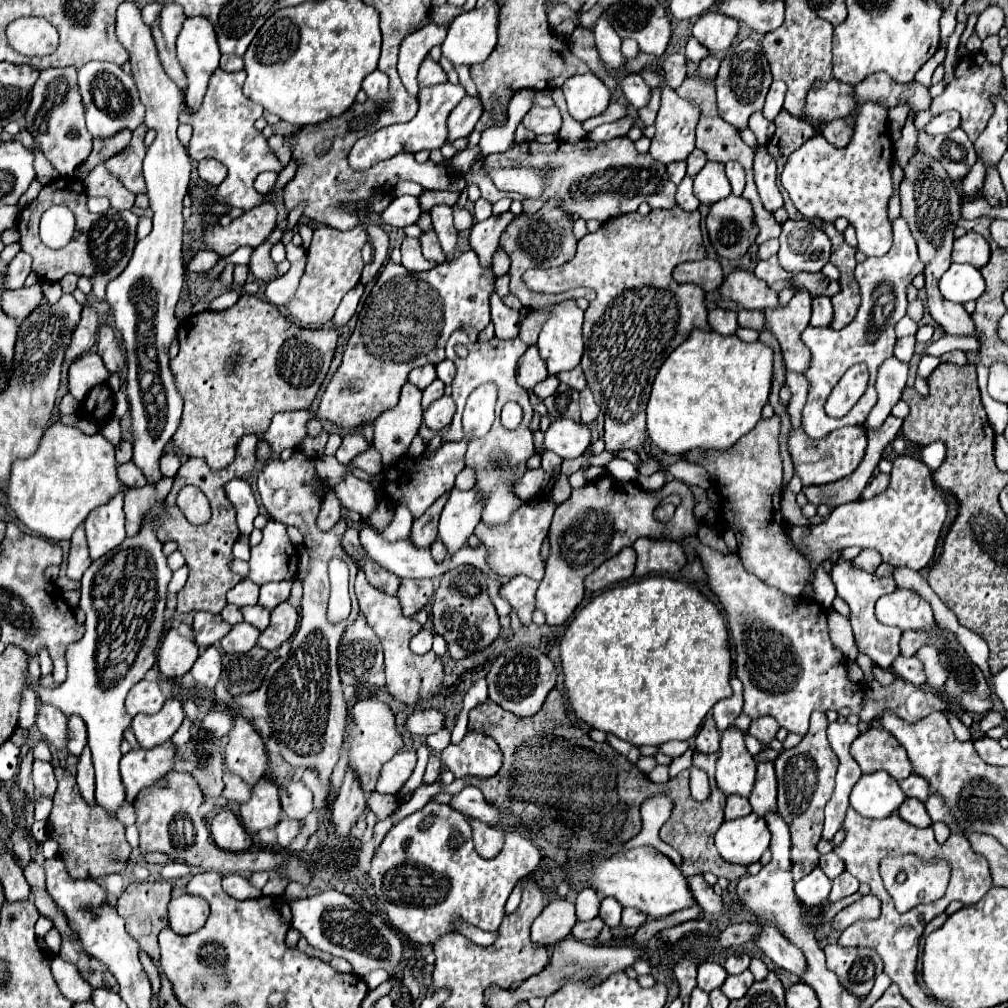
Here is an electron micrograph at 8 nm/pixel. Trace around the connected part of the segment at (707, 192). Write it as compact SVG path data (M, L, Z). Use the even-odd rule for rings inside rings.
M708 161L700 173L694 177L694 195L700 199L700 203L712 205L724 197L728 197L730 183L724 175L724 165L722 163L712 163Z

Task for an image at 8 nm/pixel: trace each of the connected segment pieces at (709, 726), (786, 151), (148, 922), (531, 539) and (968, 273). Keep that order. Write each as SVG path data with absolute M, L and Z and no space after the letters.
M708 717L696 735L696 749L702 753L714 753L720 747L720 731L712 717Z
M782 109L776 115L774 125L776 125L776 133L770 139L770 143L766 145L766 149L776 159L778 169L782 171L782 163L786 163L786 155L790 155L790 151L800 147L804 141L812 139L816 133L808 121L800 121L800 119L792 117L786 109Z
M168 881L132 883L120 895L120 899L116 901L118 915L126 919L126 931L140 943L140 947L152 957L152 961L158 961L158 955L160 955L158 933L160 933L160 929L164 929L168 925L168 911L166 911L166 907L170 903L170 891L172 891L172 885Z
M542 493L540 497L534 497L522 503L522 507L518 507L510 515L510 519L502 525L488 525L484 521L478 523L478 527L474 529L474 535L482 543L486 543L486 547L490 547L490 565L494 567L494 571L498 571L498 575L520 575L522 573L526 577L532 577L534 581L542 581L544 563L540 557L540 545L544 537L548 535L556 507L558 503L554 503L546 493Z
M952 263L940 279L940 291L948 301L966 303L978 299L984 293L984 277L972 265Z

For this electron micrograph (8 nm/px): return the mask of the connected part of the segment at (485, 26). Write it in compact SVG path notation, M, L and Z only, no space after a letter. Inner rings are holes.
M488 1L480 9L472 9L468 13L462 13L454 19L454 23L448 27L448 35L442 43L442 55L452 61L452 65L476 65L484 63L488 55L496 47L498 39L498 17L500 17L502 1Z

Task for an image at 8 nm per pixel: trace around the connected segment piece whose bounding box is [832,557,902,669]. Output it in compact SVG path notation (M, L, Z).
M838 557L834 561L834 567L832 567L832 581L836 585L838 597L842 597L848 603L848 607L850 607L850 623L852 623L852 629L854 629L854 639L856 639L858 651L868 655L882 669L888 669L892 665L892 661L900 655L898 639L900 639L902 631L898 627L888 627L888 625L878 623L878 619L874 615L874 603L882 595L896 591L894 579L892 577L876 577L876 575L866 573L862 569L854 569L850 559Z

